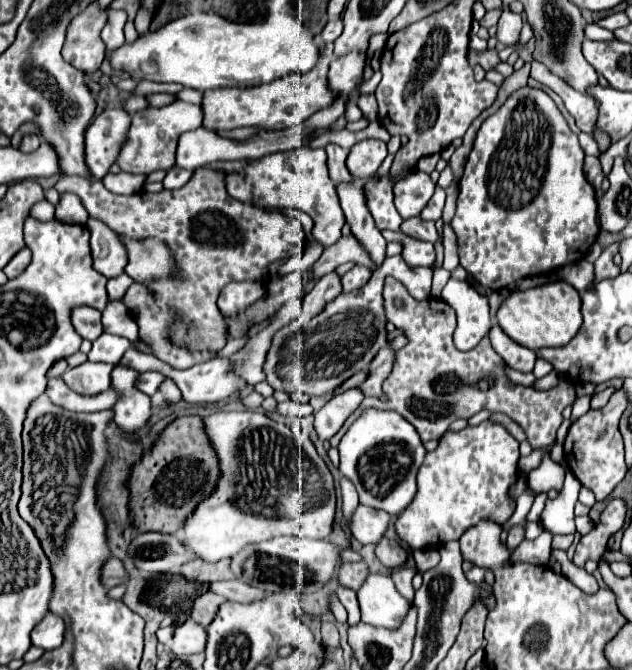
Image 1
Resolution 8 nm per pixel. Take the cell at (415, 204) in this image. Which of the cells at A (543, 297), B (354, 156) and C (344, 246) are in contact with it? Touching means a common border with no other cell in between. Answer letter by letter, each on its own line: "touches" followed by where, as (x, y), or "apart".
A: apart
B: apart
C: apart

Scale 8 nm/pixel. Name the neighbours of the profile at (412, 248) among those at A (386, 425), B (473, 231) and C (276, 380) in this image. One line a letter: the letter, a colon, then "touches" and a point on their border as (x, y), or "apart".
A: apart
B: apart
C: touches (415, 265)

